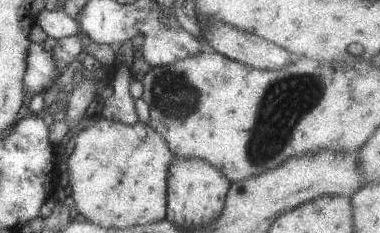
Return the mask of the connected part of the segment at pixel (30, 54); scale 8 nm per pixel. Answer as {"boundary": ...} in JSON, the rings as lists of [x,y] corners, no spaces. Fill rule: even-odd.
{"boundary":[[[29,43],[25,63],[23,92],[28,99],[36,93],[44,93],[49,82],[54,82],[55,64],[51,60],[51,51],[34,43]]]}

